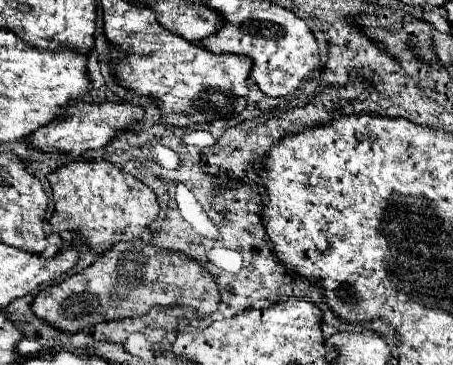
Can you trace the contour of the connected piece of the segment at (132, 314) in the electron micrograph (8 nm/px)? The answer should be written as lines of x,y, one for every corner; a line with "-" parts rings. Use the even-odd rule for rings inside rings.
133,240
113,246
77,276
69,276
61,284
41,290
33,300
33,314
61,332
75,334
95,326
97,314
109,322
145,316
151,308
169,306
189,306
197,312
197,318
215,312
219,306
219,290
213,276
209,276
199,262
179,252
145,246
143,240

